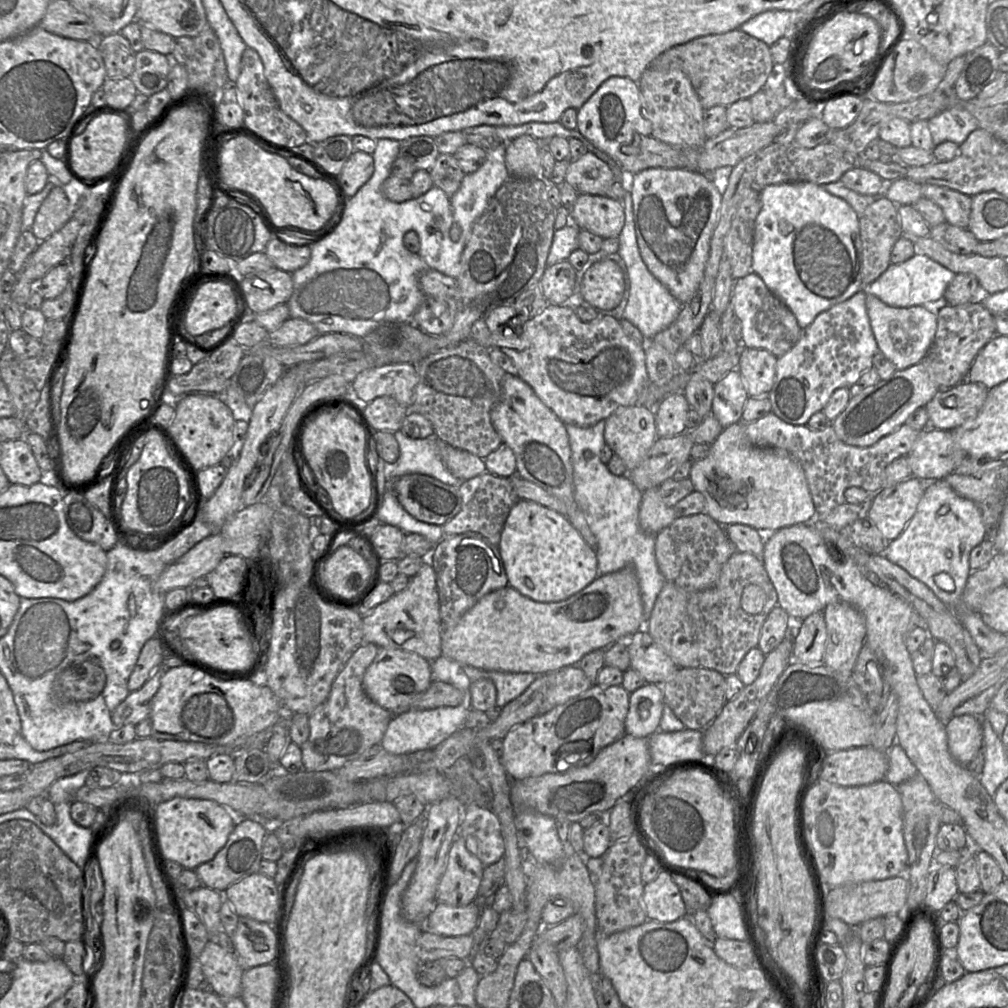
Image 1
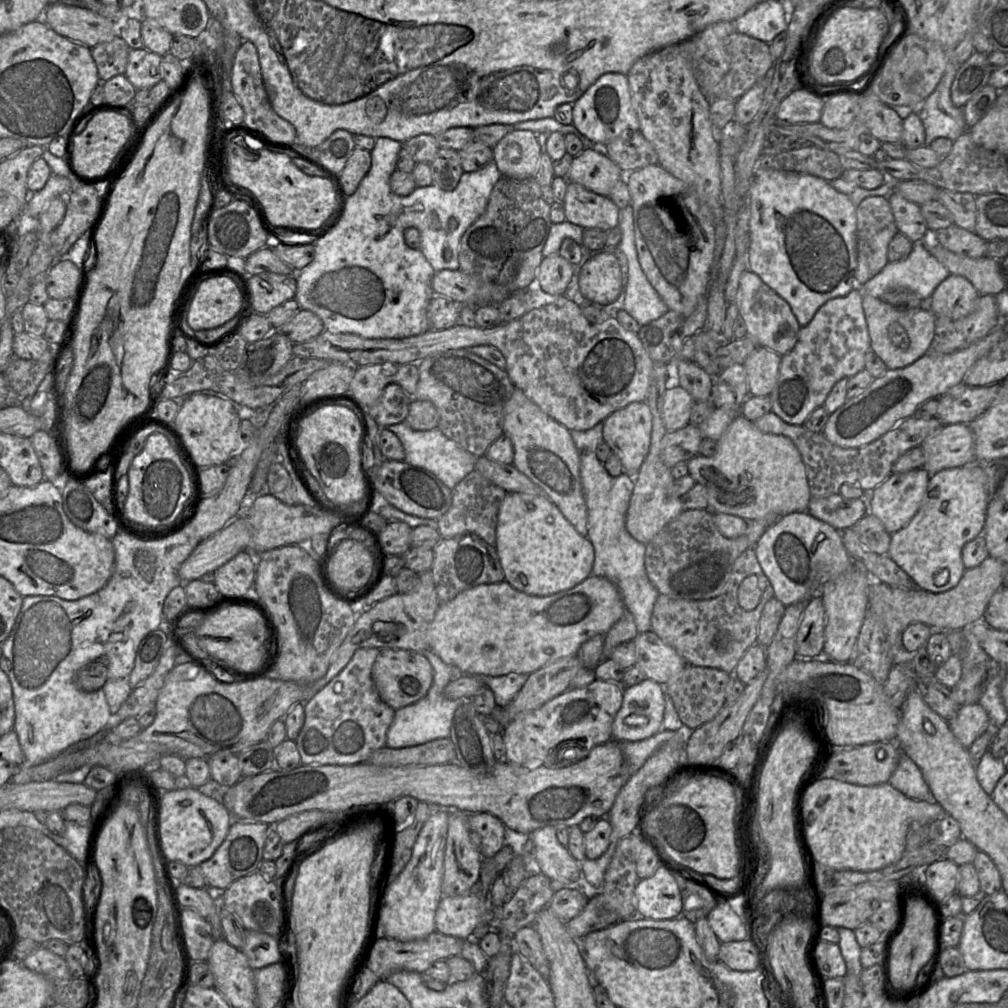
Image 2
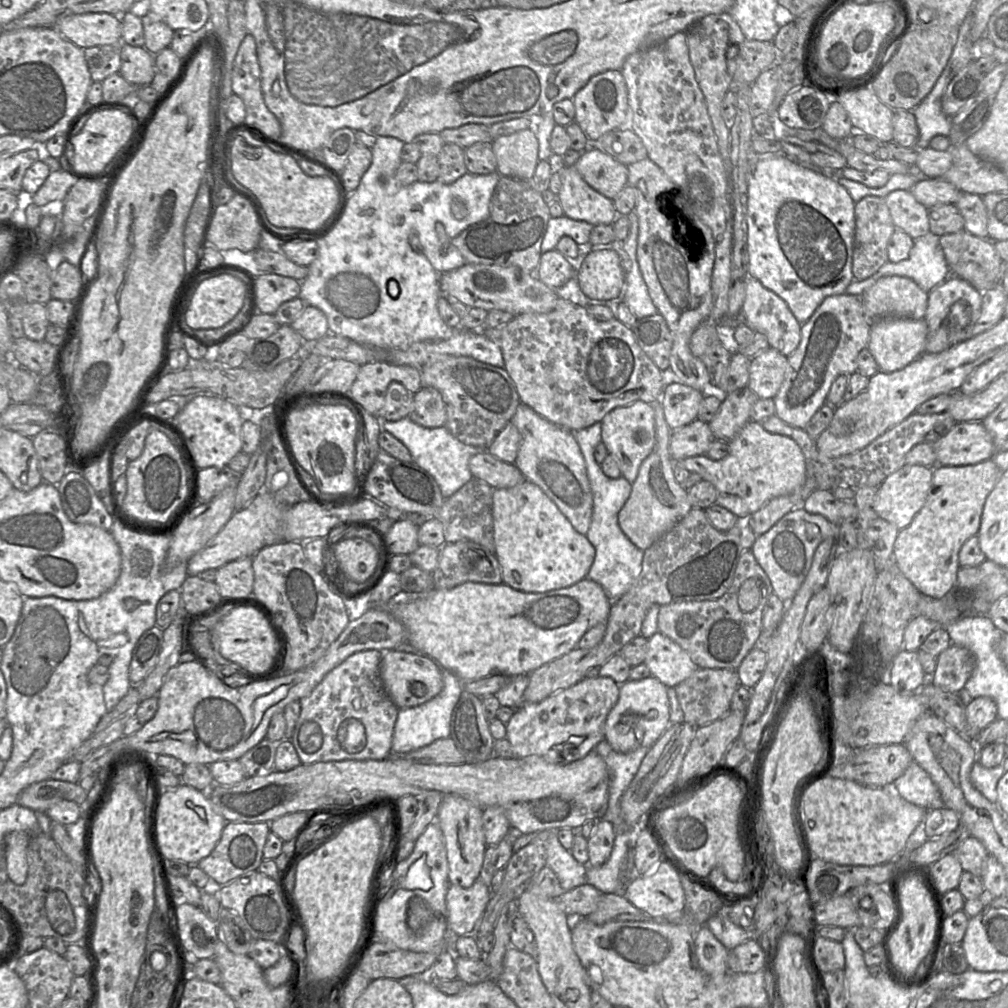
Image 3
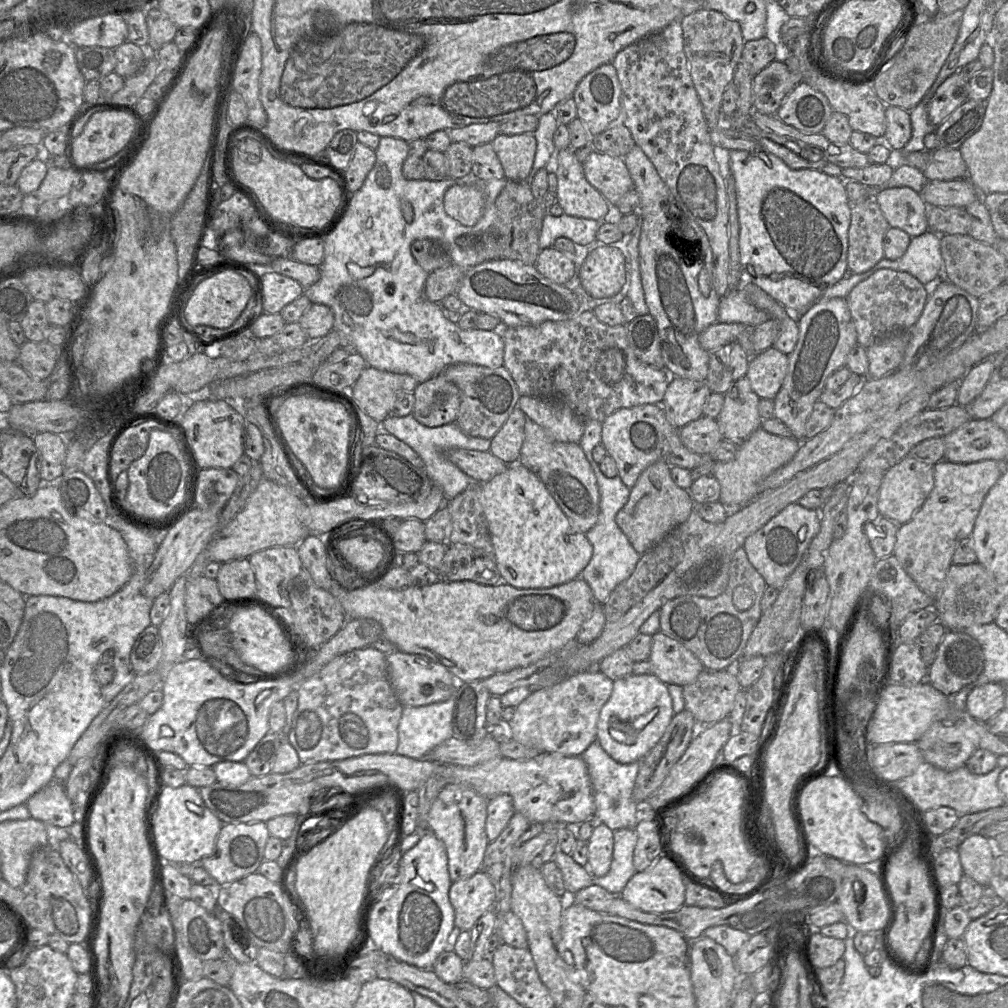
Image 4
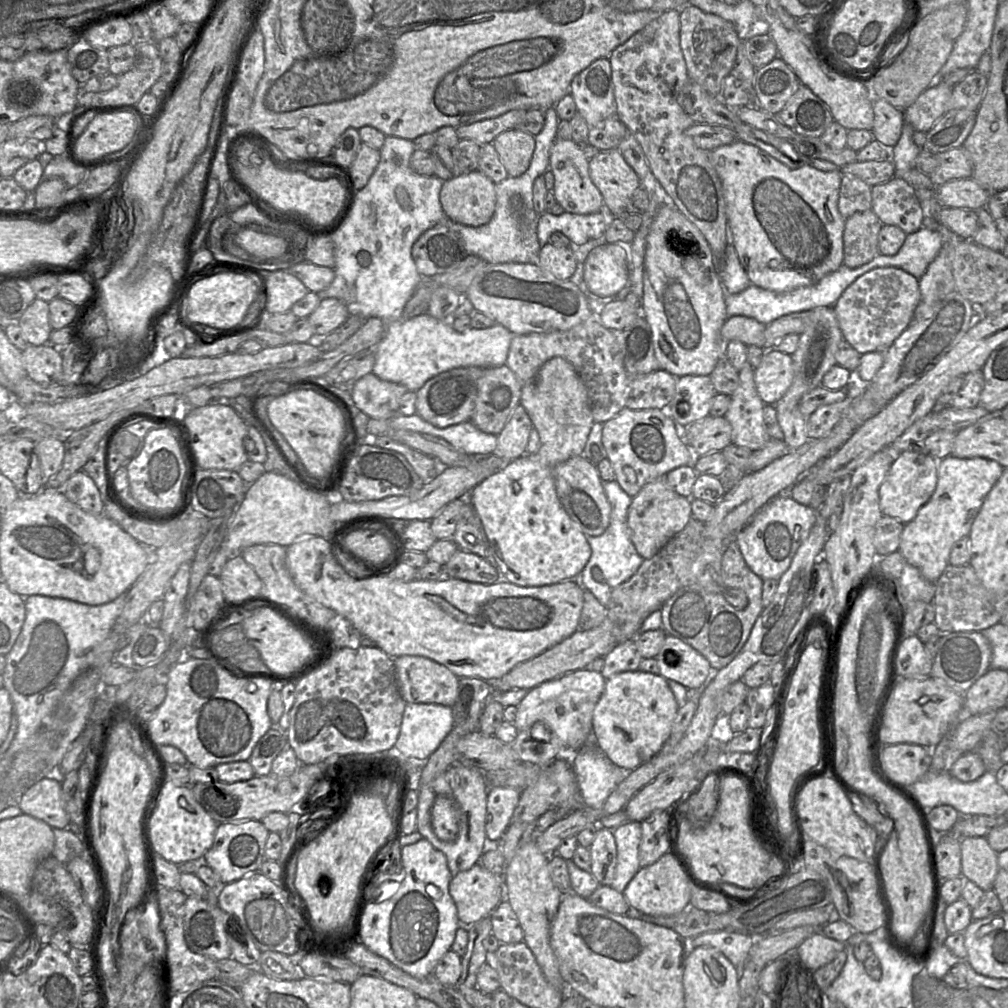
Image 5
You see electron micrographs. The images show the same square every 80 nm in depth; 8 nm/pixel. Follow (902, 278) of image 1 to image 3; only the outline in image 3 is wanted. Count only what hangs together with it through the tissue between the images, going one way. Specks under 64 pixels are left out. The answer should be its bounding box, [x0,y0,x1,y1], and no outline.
[845,233,951,297]

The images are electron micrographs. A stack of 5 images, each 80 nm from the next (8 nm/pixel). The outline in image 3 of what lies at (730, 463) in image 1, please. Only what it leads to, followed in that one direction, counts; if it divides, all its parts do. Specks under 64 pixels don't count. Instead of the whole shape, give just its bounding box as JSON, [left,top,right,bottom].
[676,421,806,517]

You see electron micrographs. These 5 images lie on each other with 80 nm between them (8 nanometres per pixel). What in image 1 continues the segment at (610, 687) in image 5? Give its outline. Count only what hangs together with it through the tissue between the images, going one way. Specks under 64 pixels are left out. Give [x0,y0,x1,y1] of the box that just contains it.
[625,683,664,738]

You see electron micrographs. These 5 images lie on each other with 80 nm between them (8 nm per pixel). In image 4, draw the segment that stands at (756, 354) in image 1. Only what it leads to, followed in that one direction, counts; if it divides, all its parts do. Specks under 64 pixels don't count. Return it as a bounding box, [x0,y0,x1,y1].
[748,346,788,400]

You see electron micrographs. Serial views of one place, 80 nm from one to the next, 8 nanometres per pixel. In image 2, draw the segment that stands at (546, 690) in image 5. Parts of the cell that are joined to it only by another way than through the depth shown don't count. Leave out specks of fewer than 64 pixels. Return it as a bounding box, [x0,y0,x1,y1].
[502,679,624,768]

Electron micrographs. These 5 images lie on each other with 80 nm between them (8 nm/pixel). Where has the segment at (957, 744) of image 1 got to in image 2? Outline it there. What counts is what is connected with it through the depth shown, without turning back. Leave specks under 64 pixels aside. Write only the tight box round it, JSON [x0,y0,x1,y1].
[948,703,990,749]

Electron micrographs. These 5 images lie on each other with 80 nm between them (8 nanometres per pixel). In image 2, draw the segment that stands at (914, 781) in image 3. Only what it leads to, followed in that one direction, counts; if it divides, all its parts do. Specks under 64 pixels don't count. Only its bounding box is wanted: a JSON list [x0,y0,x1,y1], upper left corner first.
[888,753,936,802]

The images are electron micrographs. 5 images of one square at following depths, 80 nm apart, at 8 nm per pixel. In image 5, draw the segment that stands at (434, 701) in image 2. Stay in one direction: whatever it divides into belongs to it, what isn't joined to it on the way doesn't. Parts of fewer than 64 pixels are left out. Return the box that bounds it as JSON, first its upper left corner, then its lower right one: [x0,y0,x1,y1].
[363,703,453,770]

